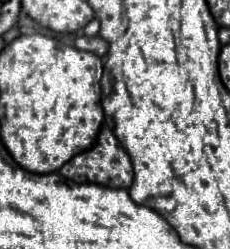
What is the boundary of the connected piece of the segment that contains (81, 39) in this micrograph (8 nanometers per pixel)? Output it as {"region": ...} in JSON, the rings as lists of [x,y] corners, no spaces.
{"region":[[[79,35],[75,39],[75,47],[77,49],[83,49],[83,51],[89,51],[89,53],[95,53],[97,57],[105,57],[107,55],[107,49],[109,49],[109,43],[105,39],[101,39],[99,35],[97,37]]]}

